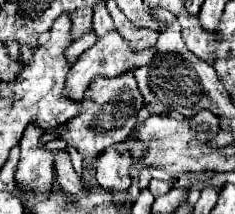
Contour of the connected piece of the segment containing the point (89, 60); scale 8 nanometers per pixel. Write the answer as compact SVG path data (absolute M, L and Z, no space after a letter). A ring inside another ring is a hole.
M112 30L104 36L100 36L94 46L90 50L86 50L78 60L76 64L72 66L72 70L68 72L68 78L66 78L66 92L70 98L74 100L82 100L84 98L84 90L88 90L88 86L92 84L92 78L116 78L118 74L124 74L124 72L130 72L130 70L136 70L136 68L142 68L142 66L148 66L150 60L156 56L156 46L148 46L144 50L134 50L130 46L130 42L126 42L118 30Z

